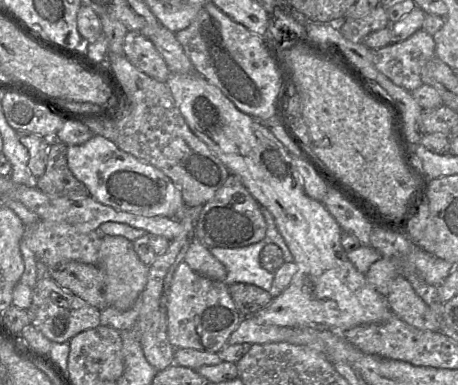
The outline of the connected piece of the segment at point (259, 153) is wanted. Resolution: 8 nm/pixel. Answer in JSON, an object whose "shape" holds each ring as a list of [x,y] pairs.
{"shape":[[[171,73],[166,84],[192,132],[206,143],[230,173],[240,178],[260,206],[267,208],[272,214],[277,229],[297,265],[297,271],[290,284],[280,294],[274,296],[268,305],[253,315],[256,322],[286,327],[316,325],[316,327],[345,331],[357,325],[381,322],[393,315],[385,297],[378,293],[367,282],[365,274],[360,273],[348,260],[340,242],[342,233],[340,226],[322,202],[305,194],[302,179],[292,164],[291,154],[263,121],[240,111],[218,87],[198,73]]]}

